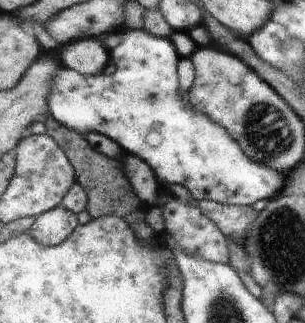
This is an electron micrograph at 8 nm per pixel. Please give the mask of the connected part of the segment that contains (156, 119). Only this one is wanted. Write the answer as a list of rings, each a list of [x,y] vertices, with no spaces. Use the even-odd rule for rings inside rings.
[[[144,28],[126,29],[120,33],[121,44],[117,44],[113,50],[109,50],[110,60],[113,61],[116,68],[113,74],[107,75],[104,74],[104,72],[99,72],[99,74],[93,74],[93,76],[85,76],[85,74],[81,74],[80,72],[73,70],[73,68],[69,68],[63,64],[56,69],[55,74],[49,78],[49,84],[51,84],[51,94],[49,94],[48,99],[50,116],[61,123],[61,126],[75,130],[75,132],[79,132],[83,137],[89,132],[105,134],[105,136],[111,138],[113,142],[116,142],[122,148],[124,153],[135,155],[141,160],[144,160],[151,167],[151,170],[153,170],[153,174],[155,174],[157,184],[159,185],[159,194],[157,194],[159,206],[167,204],[167,202],[173,202],[173,200],[176,199],[175,194],[171,192],[171,186],[177,186],[177,184],[179,184],[179,186],[185,186],[185,188],[191,192],[191,196],[198,201],[207,199],[227,205],[252,206],[257,200],[273,199],[277,195],[277,190],[279,190],[281,186],[285,186],[283,174],[279,174],[279,172],[275,172],[275,170],[271,170],[271,168],[267,168],[267,166],[261,166],[261,164],[263,164],[261,162],[253,164],[253,160],[249,160],[249,158],[241,152],[241,148],[237,146],[237,142],[229,138],[227,130],[225,130],[221,124],[215,124],[213,120],[209,120],[209,116],[195,112],[190,103],[189,108],[183,106],[181,98],[177,96],[177,88],[179,88],[179,82],[177,82],[177,62],[179,54],[172,41],[167,38],[157,38],[156,36],[152,36]]]

